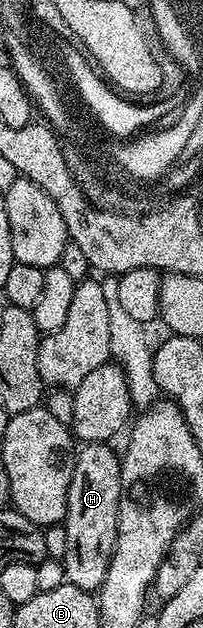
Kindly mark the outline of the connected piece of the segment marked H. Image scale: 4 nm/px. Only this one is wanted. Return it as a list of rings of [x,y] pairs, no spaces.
[[[87,442],[76,454],[74,475],[71,476],[70,490],[67,492],[67,515],[63,521],[66,531],[66,553],[63,559],[65,580],[88,592],[99,590],[104,582],[109,561],[117,541],[117,521],[121,501],[121,465],[119,454],[107,442]]]

